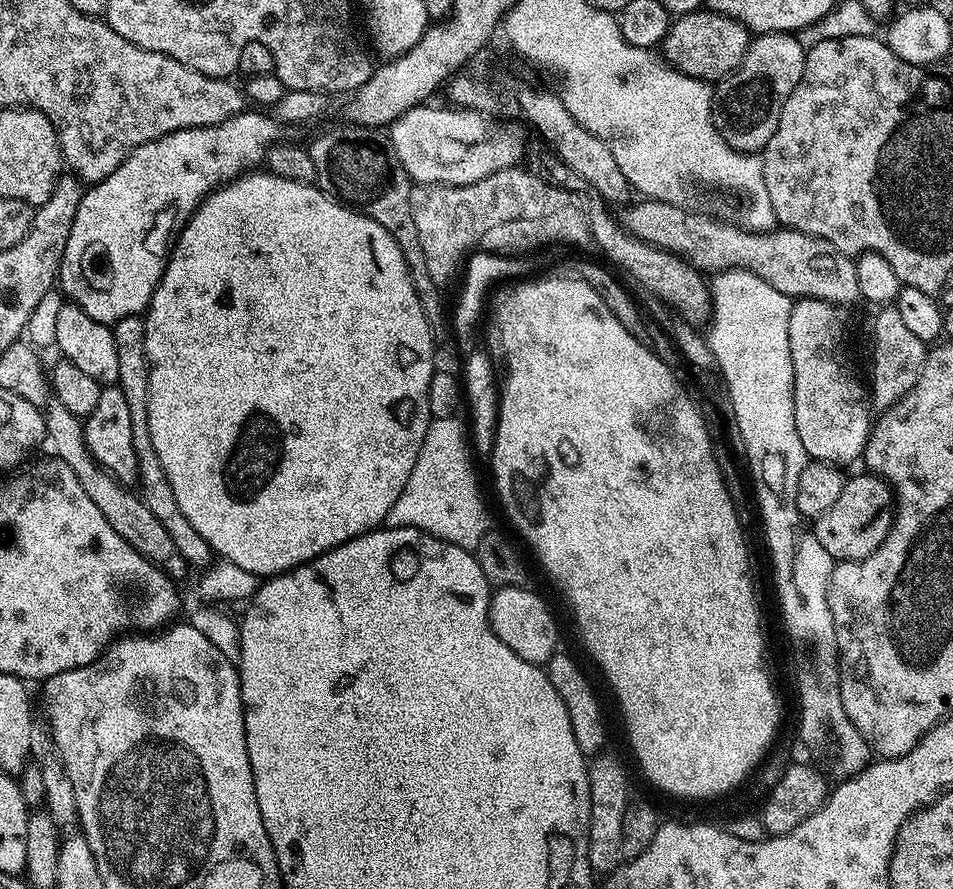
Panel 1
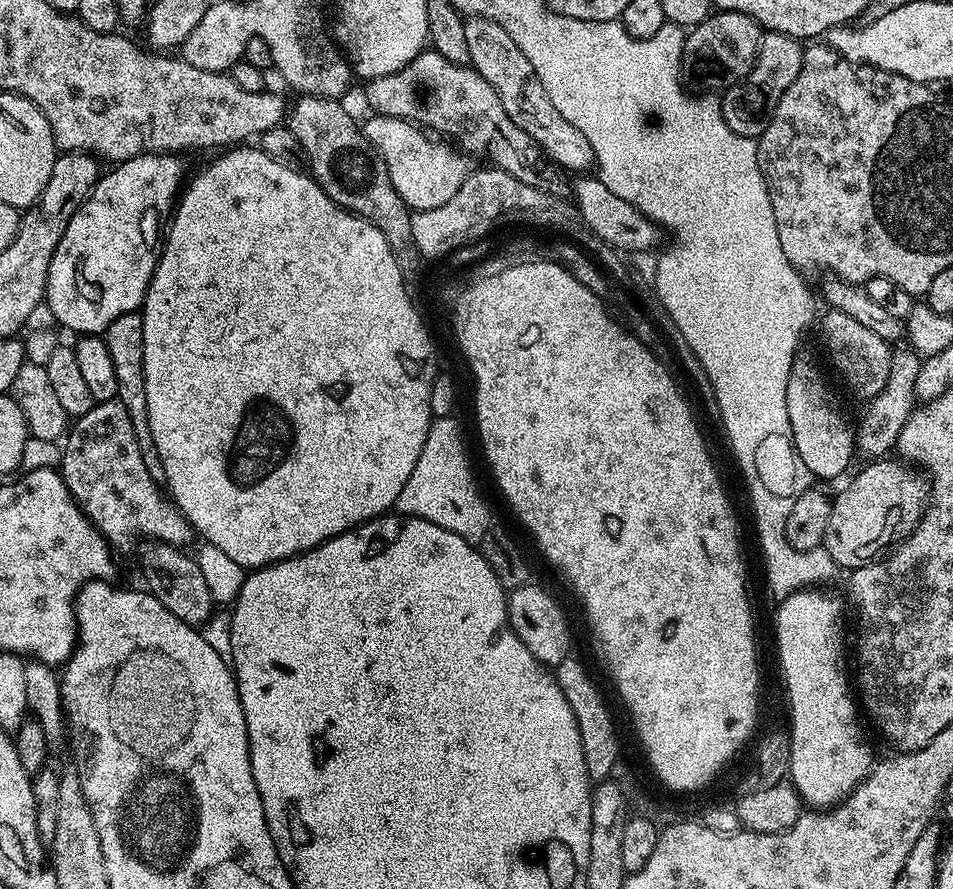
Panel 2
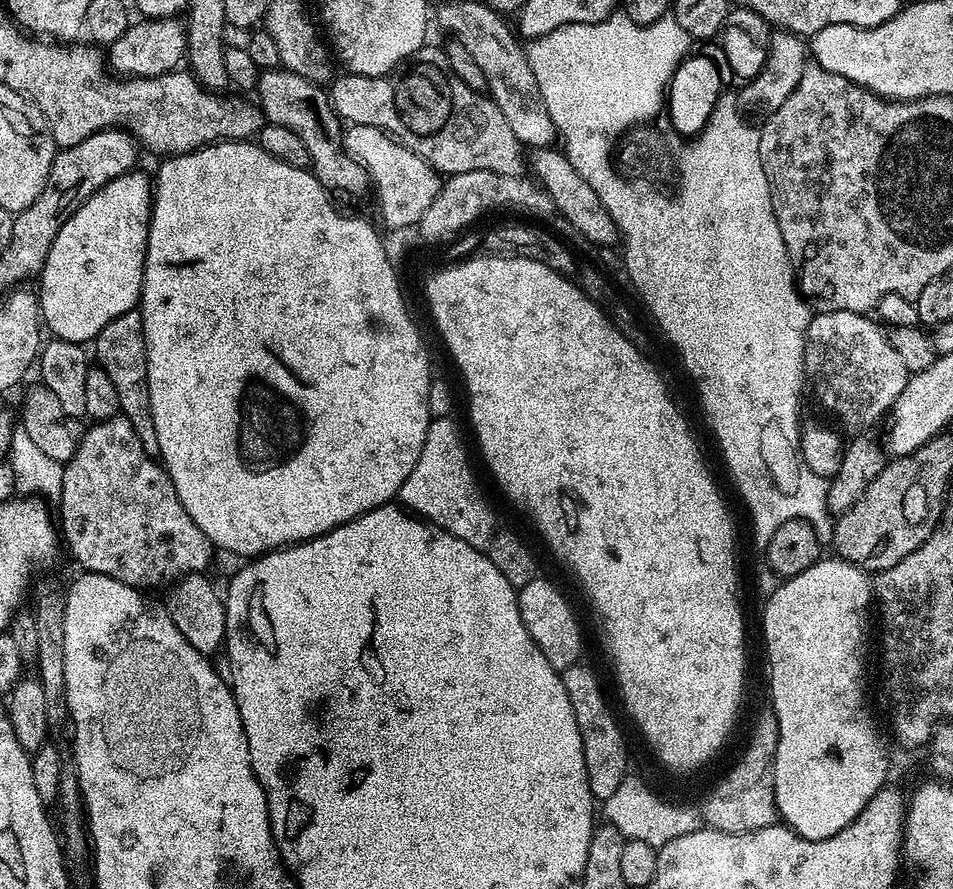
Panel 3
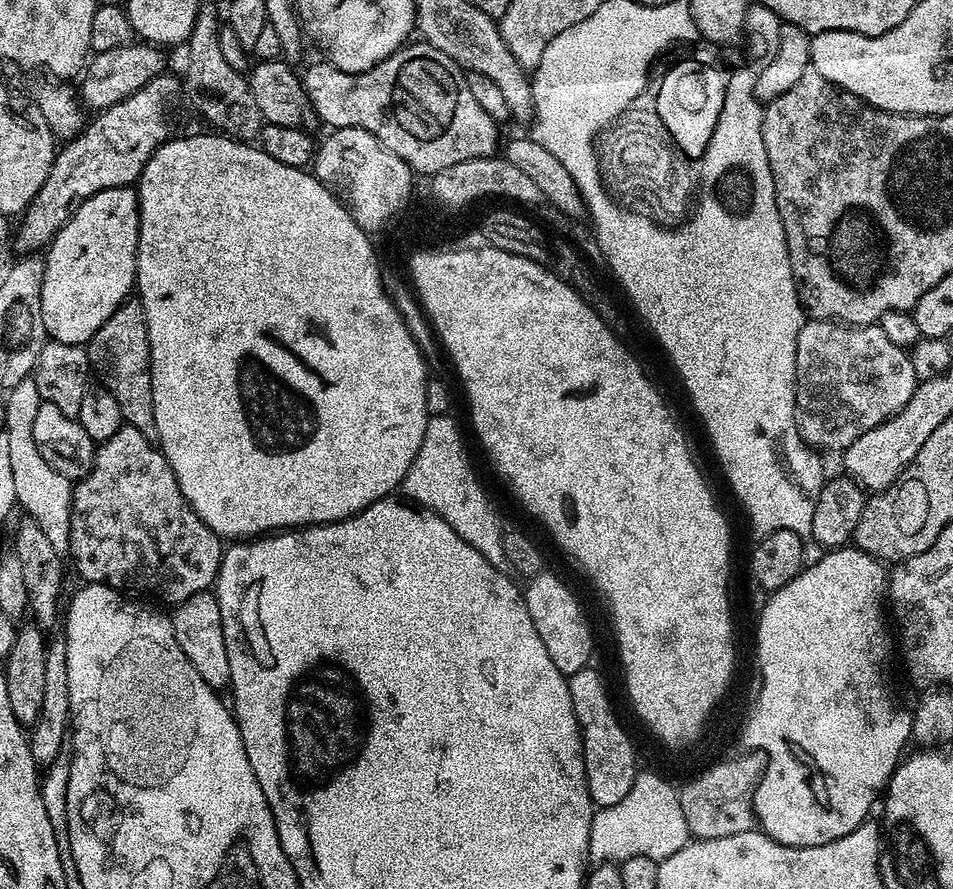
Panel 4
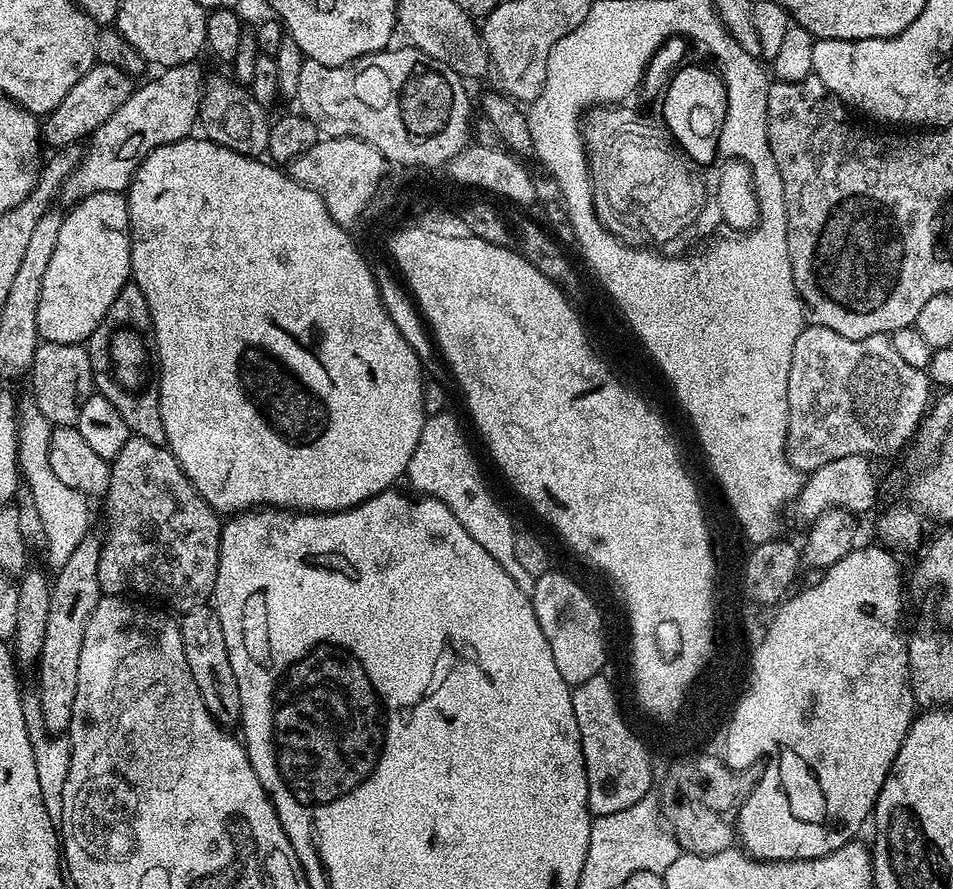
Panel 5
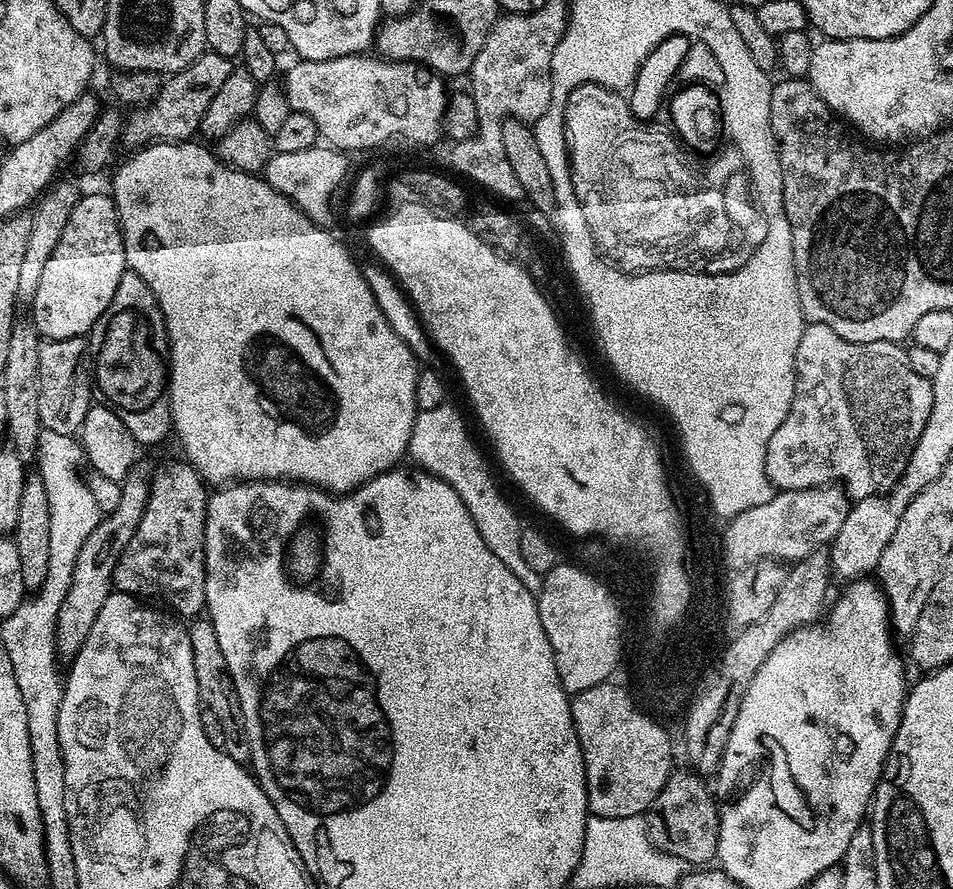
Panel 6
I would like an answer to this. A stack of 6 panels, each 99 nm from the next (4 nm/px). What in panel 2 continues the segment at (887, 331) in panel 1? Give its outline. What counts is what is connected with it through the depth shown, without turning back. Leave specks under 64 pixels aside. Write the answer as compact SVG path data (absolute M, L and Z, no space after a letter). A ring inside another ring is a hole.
M897 347L890 358L890 374L886 377L886 386L878 390L878 394L872 400L867 401L864 417L860 424L855 425L856 446L859 455L864 458L884 458L896 447L898 434L902 434L902 426L910 418L916 399L916 383L918 382L918 370L922 363L921 357L907 347Z

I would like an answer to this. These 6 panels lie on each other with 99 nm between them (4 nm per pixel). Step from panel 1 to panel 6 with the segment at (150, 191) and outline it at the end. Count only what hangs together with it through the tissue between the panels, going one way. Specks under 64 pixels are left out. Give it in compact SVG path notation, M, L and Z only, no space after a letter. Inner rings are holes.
M96 192L93 196L81 195L78 206L74 206L74 214L70 214L70 222L66 222L66 230L62 230L62 238L58 246L54 246L54 254L50 254L50 262L42 270L42 278L38 281L38 290L30 302L30 319L44 340L61 340L75 336L87 337L96 327L98 318L110 306L110 298L114 298L114 290L118 290L118 278L126 270L124 263L124 236L120 232L120 215L116 212L116 204L111 195Z

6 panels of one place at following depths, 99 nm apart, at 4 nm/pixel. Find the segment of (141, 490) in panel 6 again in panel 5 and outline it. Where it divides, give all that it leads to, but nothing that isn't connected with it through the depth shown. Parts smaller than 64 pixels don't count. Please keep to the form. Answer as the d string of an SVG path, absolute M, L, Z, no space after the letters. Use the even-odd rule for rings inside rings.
M87 534L69 560L57 569L51 583L48 623L38 670L38 689L36 695L42 706L43 725L52 735L67 733L70 718L73 717L74 697L78 688L78 661L85 637L86 622L93 613L94 606L102 599L97 570L103 543L101 537Z

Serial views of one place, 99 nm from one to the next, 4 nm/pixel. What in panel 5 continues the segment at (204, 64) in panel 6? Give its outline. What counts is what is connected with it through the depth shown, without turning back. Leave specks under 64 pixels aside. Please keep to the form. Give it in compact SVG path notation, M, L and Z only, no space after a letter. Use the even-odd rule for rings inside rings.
M199 63L175 64L172 68L164 68L161 76L148 80L144 85L133 87L130 98L110 114L98 126L98 130L87 137L86 147L75 168L64 178L63 184L58 189L59 199L65 200L65 205L71 206L78 200L86 199L90 194L102 194L103 192L123 193L132 183L132 175L140 168L141 162L153 152L155 148L161 148L164 144L173 144L179 140L189 139L188 132L198 124L200 115L200 93L206 79L205 73L200 73Z

